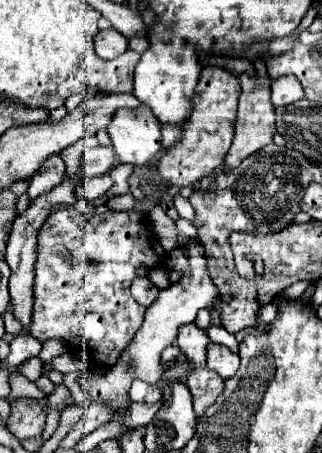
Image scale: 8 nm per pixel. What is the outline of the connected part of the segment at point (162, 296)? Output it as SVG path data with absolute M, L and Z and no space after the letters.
M190 239L190 243L186 247L182 247L182 249L178 247L176 251L170 251L166 265L170 269L180 271L182 279L158 293L156 301L146 309L142 327L136 331L128 349L122 351L118 363L114 367L104 367L102 373L100 373L100 369L92 369L92 371L86 369L80 373L80 383L82 383L84 391L88 393L90 401L106 403L112 409L114 417L124 417L128 413L128 407L132 403L128 391L130 391L130 383L134 379L137 378L151 384L159 382L164 373L164 369L160 365L160 353L176 339L178 327L184 323L192 323L196 319L198 309L202 309L202 307L212 309L220 301L220 293L218 293L216 285L212 283L208 269L206 269L204 247L200 245L198 239Z

